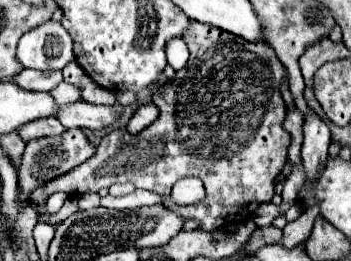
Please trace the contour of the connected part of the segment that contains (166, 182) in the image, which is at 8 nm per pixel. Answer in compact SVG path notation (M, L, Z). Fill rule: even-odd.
M191 21L187 33L183 33L183 41L191 51L187 65L177 71L165 83L165 87L151 91L151 99L159 107L159 117L137 135L129 135L117 129L105 135L89 161L37 189L33 193L35 205L45 205L47 197L55 191L65 191L71 197L77 197L87 191L109 189L113 183L131 181L137 189L147 189L161 195L163 203L167 203L167 207L171 211L177 211L181 217L201 221L203 231L215 231L251 219L261 203L271 201L271 197L275 195L275 179L287 163L291 143L289 133L283 131L285 107L279 91L279 85L285 79L287 71L283 69L271 45L249 43L217 27ZM183 177L199 177L203 181L205 197L199 203L177 205L171 201L171 189Z

